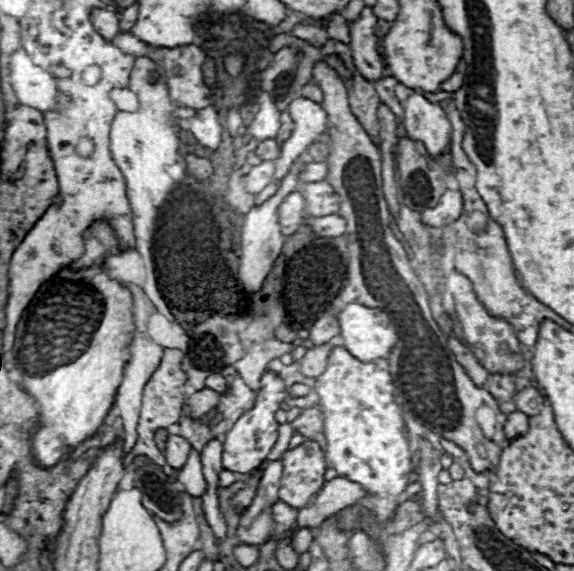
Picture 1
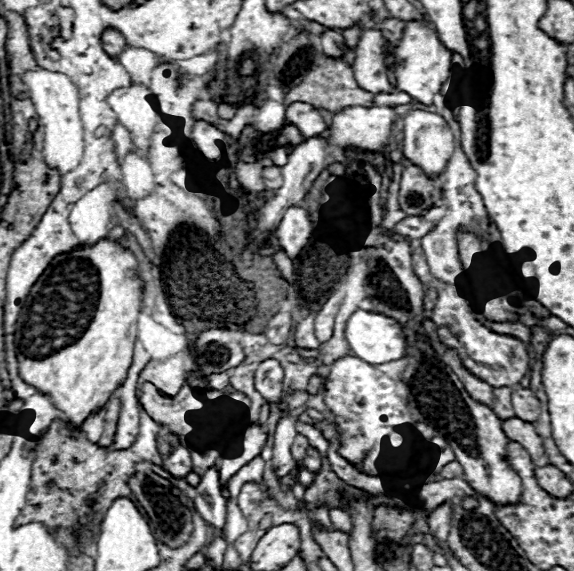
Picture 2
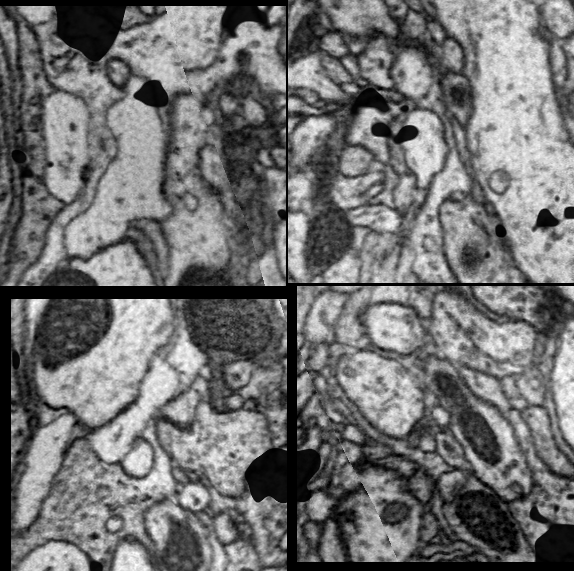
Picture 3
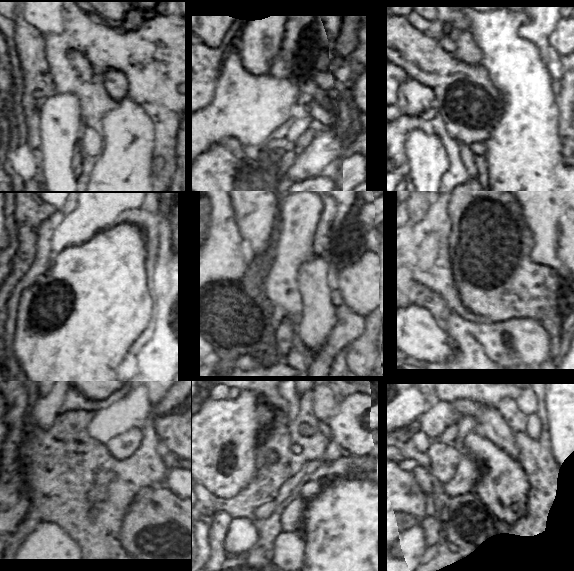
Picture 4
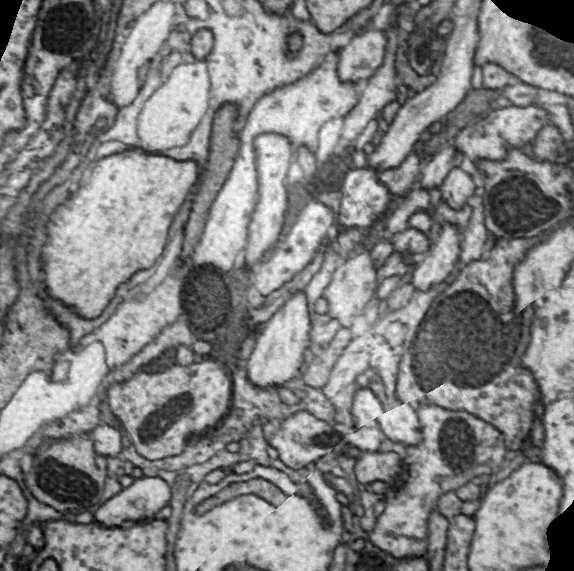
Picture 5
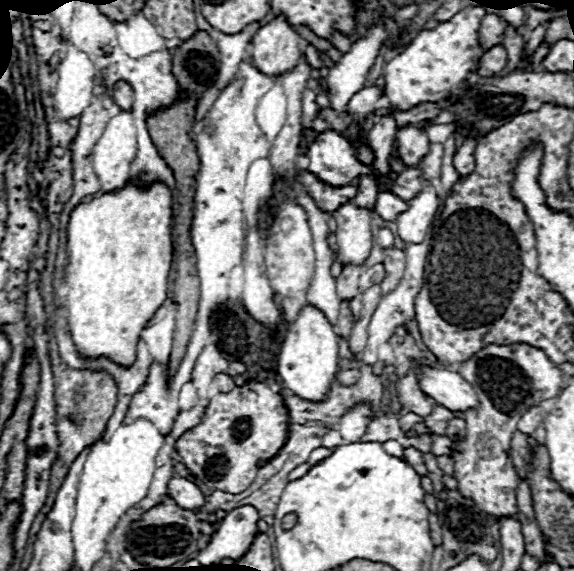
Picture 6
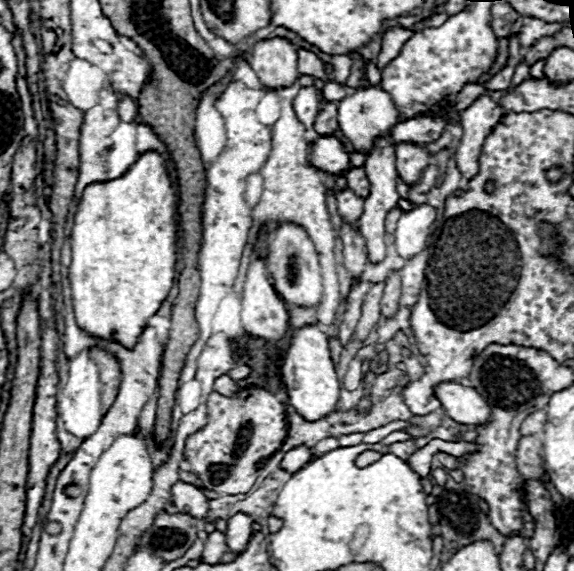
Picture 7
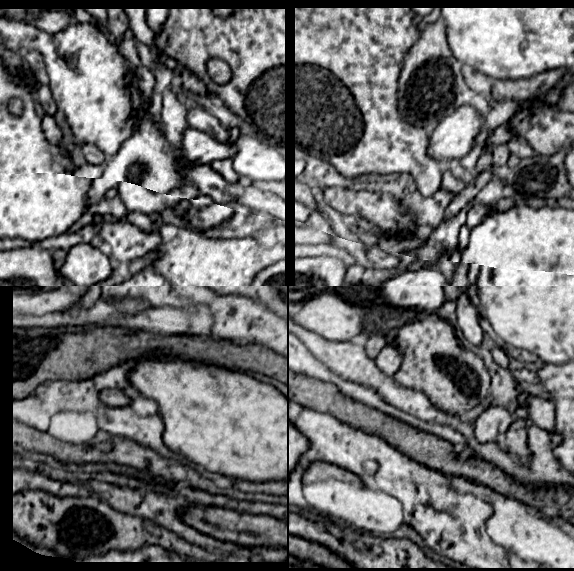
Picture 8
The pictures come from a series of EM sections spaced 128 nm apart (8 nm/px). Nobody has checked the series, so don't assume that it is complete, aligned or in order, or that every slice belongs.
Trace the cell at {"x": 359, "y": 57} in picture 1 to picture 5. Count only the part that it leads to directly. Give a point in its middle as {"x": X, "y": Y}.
{"x": 437, "y": 168}

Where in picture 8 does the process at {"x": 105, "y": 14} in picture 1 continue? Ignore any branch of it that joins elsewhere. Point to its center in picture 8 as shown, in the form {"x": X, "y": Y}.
{"x": 109, "y": 396}

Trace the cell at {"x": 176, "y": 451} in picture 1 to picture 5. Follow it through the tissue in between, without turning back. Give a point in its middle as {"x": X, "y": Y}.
{"x": 107, "y": 438}

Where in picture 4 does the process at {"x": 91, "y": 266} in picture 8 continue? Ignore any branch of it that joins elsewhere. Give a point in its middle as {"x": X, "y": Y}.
{"x": 261, "y": 43}

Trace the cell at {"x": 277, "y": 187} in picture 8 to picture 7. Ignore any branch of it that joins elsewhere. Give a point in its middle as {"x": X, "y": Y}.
{"x": 372, "y": 307}

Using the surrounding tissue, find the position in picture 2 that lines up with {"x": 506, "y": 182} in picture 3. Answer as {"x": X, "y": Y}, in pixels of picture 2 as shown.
{"x": 510, "y": 195}

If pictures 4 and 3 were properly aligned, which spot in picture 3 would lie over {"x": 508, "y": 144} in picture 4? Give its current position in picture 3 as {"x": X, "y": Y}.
{"x": 503, "y": 138}

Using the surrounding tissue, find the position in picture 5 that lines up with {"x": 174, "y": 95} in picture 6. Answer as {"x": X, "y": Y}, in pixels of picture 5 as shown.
{"x": 246, "y": 74}

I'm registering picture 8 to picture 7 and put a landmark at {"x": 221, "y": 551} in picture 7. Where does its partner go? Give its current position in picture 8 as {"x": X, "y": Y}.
{"x": 543, "y": 407}

